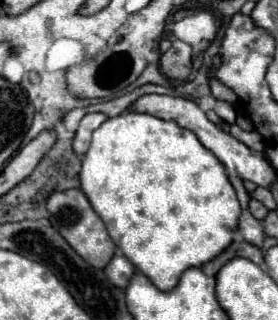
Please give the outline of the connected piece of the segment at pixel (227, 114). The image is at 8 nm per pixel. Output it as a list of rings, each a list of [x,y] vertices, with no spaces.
[[[216,100],[216,106],[214,106],[214,110],[216,110],[216,114],[218,114],[222,120],[226,120],[228,124],[234,124],[234,120],[236,120],[236,114],[234,114],[234,106],[232,106],[230,102]]]

